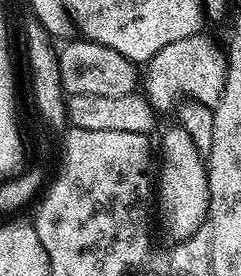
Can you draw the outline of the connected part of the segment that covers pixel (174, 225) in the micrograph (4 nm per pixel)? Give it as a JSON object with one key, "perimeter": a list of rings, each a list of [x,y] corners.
{"perimeter":[[[173,126],[173,129],[166,132],[161,144],[163,158],[161,164],[161,174],[157,176],[157,214],[162,218],[161,222],[168,234],[175,240],[192,236],[197,229],[204,227],[208,210],[208,180],[206,163],[203,157],[193,144],[189,134],[180,126]]]}

